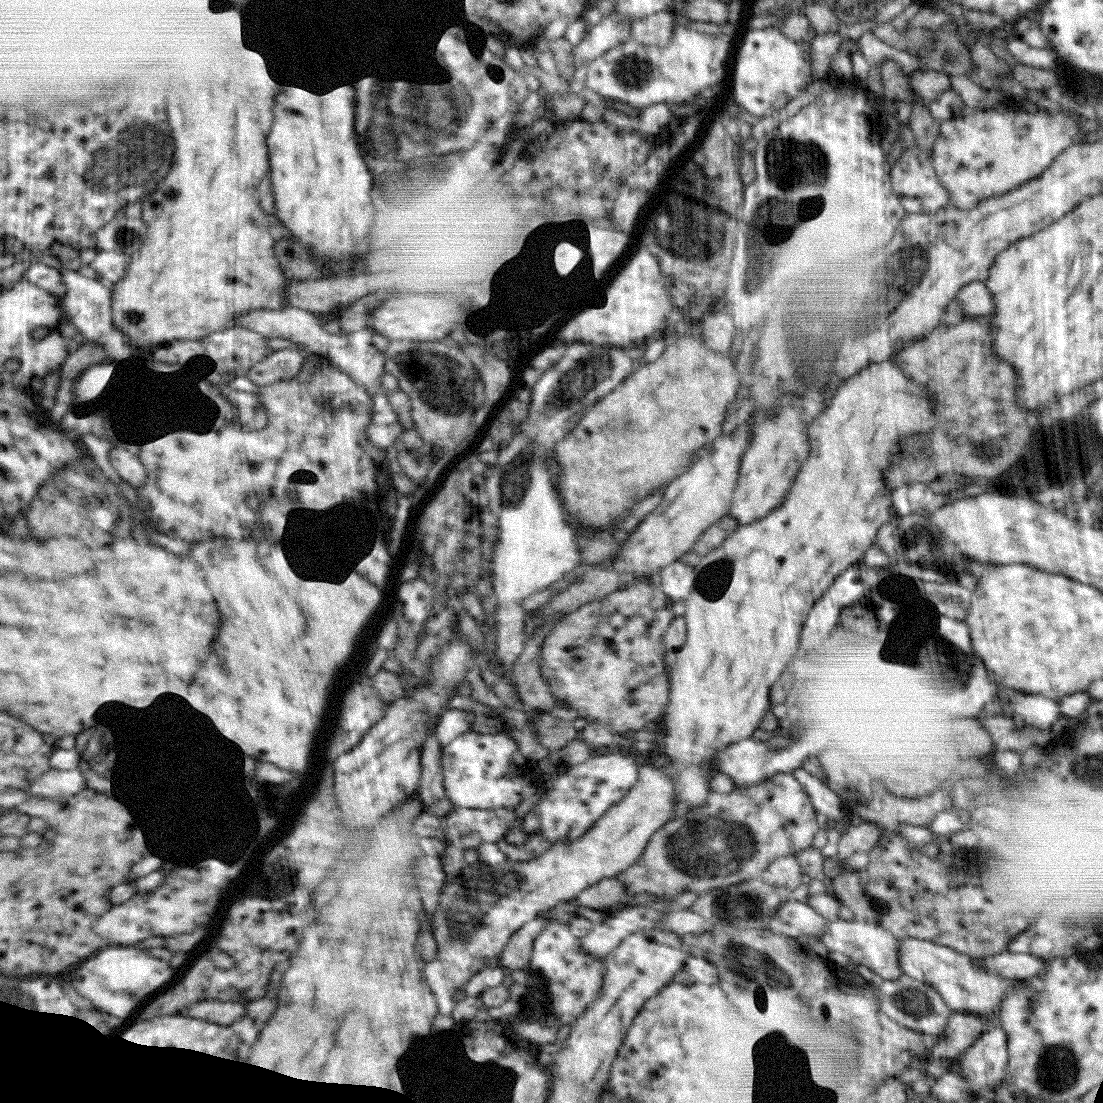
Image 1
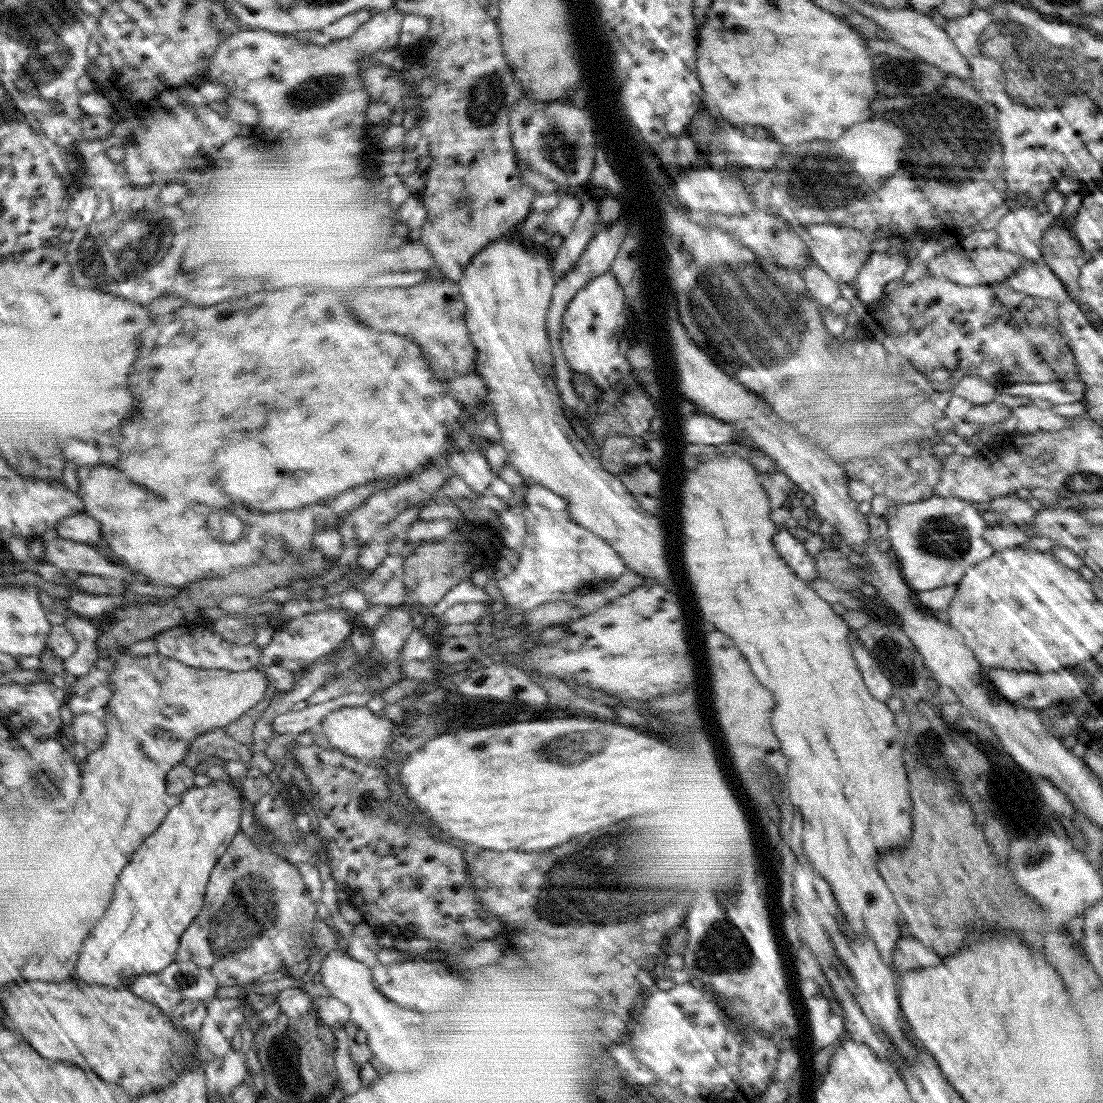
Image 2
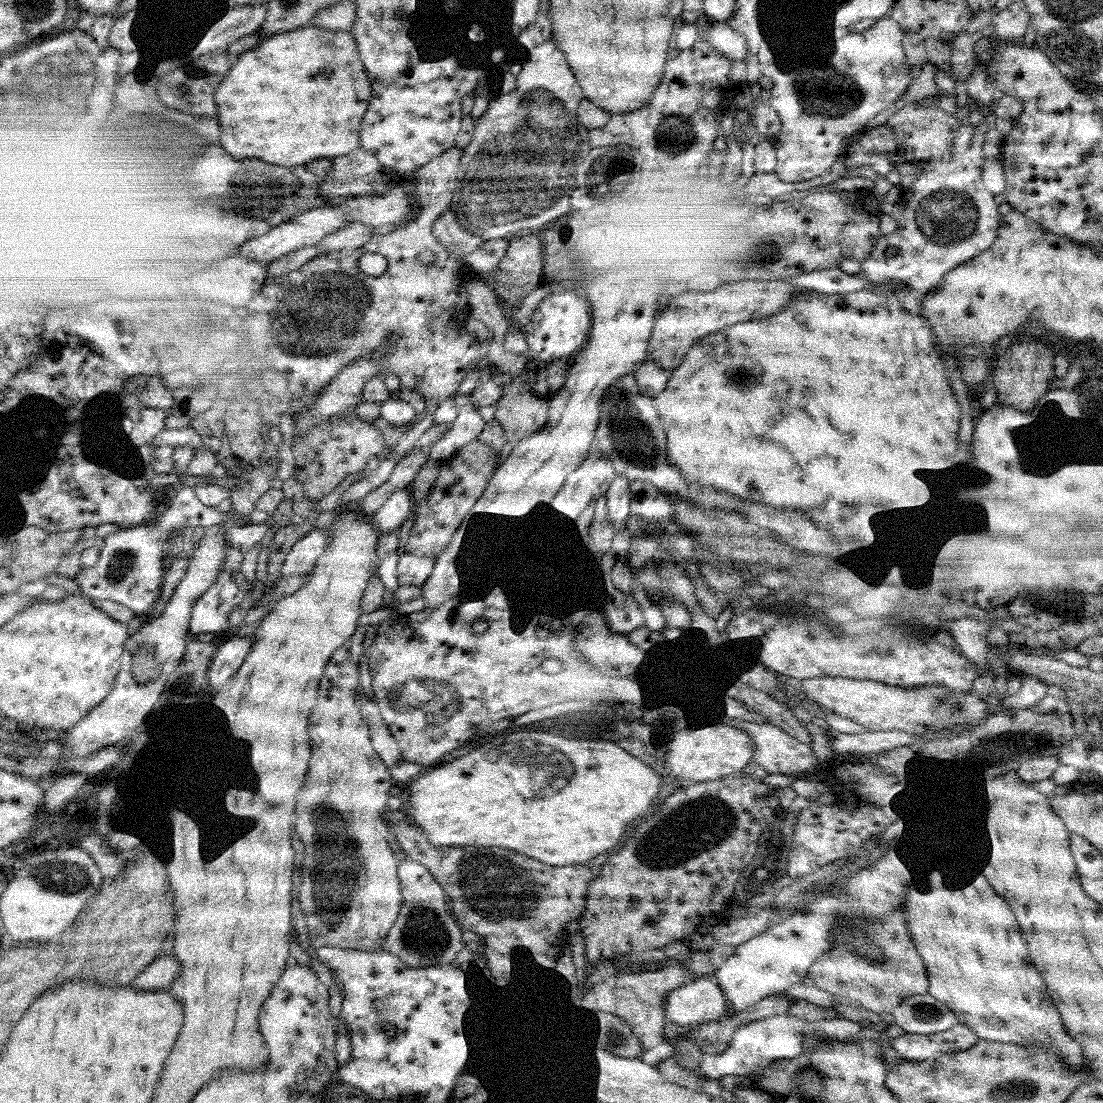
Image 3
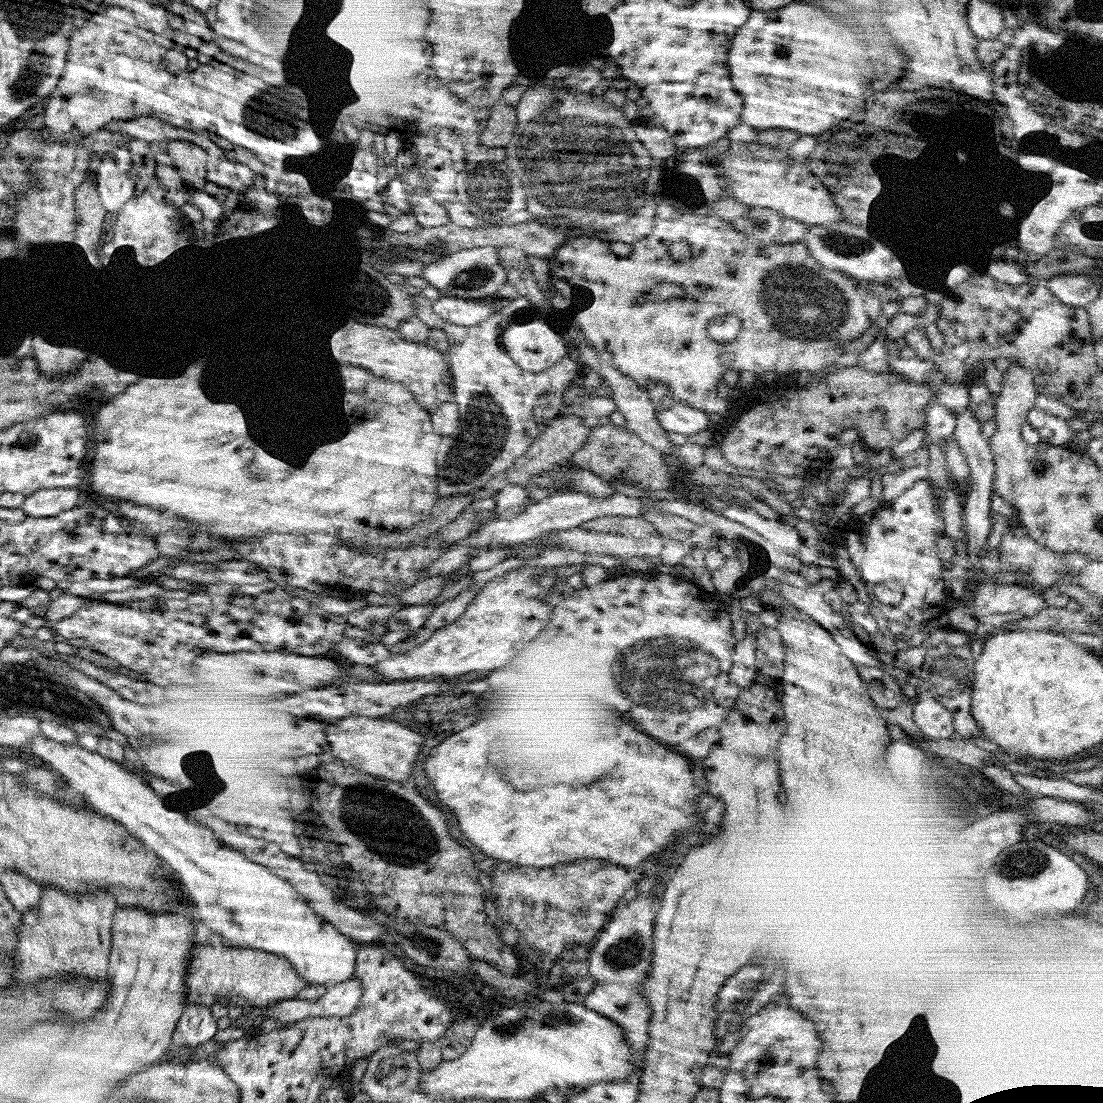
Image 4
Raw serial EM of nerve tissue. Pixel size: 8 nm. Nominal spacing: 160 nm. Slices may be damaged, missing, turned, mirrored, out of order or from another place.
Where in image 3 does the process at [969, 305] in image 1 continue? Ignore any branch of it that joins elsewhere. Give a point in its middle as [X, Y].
[161, 974]

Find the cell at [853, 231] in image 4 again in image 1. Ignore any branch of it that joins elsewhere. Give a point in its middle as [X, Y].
[873, 946]

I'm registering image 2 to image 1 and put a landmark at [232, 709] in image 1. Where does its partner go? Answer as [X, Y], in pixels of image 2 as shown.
[219, 322]

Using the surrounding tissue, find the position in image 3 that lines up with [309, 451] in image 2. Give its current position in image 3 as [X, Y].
[760, 426]

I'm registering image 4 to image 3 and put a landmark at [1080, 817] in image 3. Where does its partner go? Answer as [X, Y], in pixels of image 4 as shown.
[8, 780]

